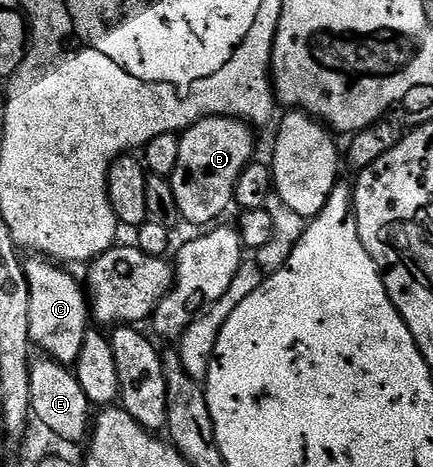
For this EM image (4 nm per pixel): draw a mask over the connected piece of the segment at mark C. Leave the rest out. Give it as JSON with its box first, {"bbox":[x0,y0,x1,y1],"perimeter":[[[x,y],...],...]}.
{"bbox":[24,254,91,366],"perimeter":[[[40,254],[24,261],[27,282],[30,286],[30,336],[29,342],[38,353],[66,366],[76,365],[79,346],[91,324],[91,313],[86,289],[68,272],[68,267]]]}

